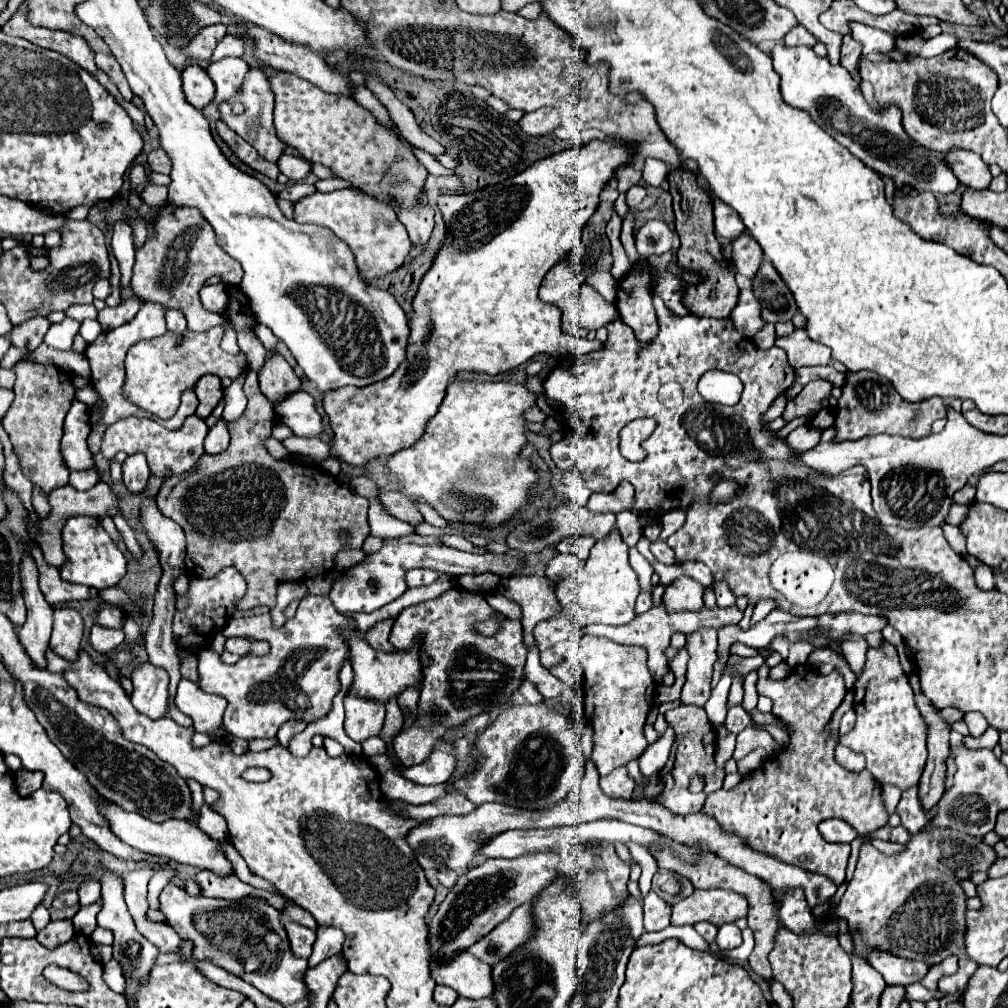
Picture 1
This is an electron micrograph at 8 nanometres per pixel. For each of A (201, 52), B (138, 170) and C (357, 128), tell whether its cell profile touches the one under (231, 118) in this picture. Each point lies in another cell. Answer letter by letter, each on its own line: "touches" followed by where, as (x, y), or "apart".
A: apart
B: apart
C: touches (273, 115)

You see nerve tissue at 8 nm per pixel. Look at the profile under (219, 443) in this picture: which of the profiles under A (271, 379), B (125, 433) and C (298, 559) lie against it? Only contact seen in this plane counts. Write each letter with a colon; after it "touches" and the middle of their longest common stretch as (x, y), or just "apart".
A: apart
B: touches (204, 440)
C: touches (227, 447)

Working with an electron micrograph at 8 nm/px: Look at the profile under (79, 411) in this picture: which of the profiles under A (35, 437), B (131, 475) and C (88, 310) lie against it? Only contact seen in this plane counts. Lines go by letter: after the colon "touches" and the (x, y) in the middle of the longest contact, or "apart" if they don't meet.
A: touches (63, 435)
B: apart
C: apart

